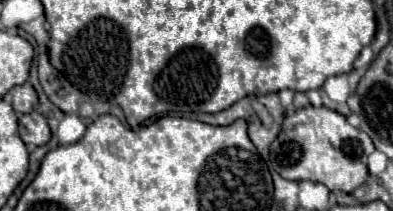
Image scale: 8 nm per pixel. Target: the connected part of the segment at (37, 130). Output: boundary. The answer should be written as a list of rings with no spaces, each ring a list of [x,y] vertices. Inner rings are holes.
[[[38,112],[22,114],[18,118],[18,124],[20,124],[20,138],[24,140],[24,144],[42,146],[50,140],[50,128],[42,114],[38,114]]]

